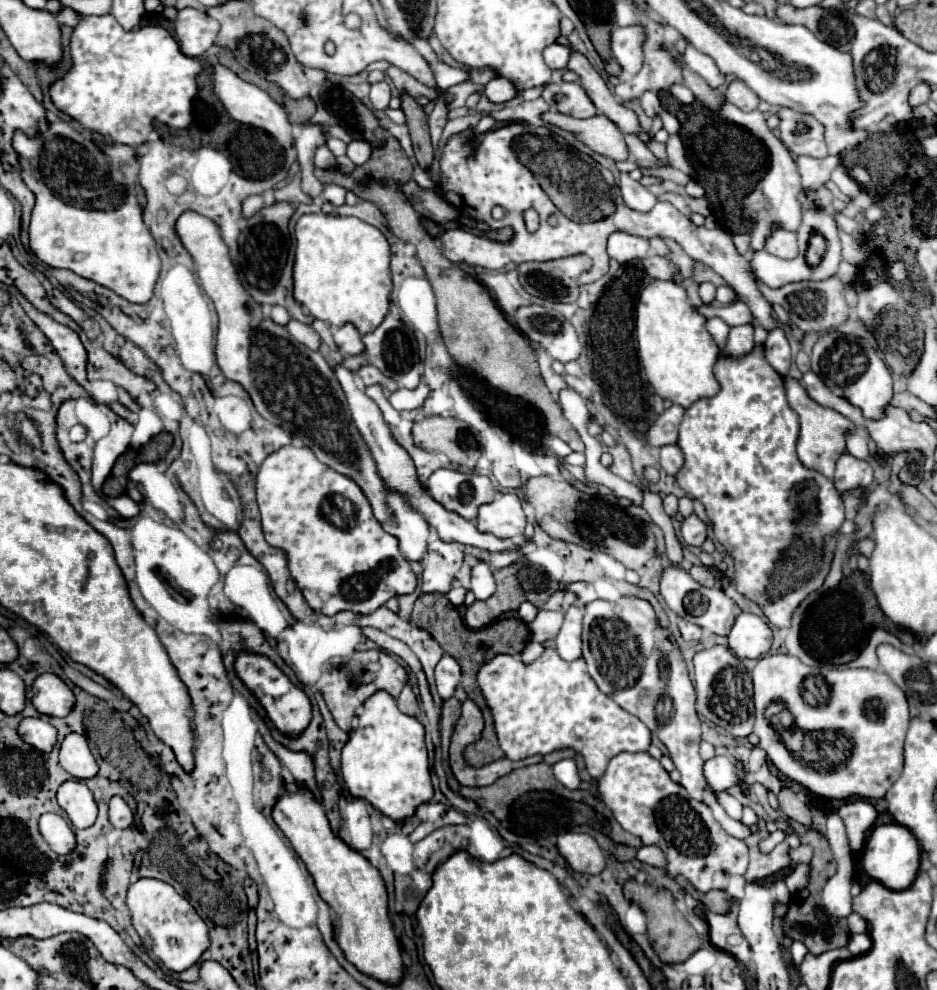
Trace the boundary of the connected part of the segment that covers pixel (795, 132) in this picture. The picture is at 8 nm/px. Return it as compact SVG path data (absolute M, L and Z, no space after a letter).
M781 108L777 114L781 118L779 138L793 154L805 154L811 158L827 156L821 124L817 124L813 116L793 112L791 108Z

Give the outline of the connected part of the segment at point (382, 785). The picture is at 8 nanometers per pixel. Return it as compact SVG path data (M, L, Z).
M375 692L363 704L359 726L349 732L349 740L343 746L341 772L351 796L371 802L395 822L411 818L419 804L433 798L425 728L417 718L399 712L395 698L387 692Z

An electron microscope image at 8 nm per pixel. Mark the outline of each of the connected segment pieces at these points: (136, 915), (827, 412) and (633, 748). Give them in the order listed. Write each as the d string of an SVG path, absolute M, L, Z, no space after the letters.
M137 880L129 886L127 906L131 910L133 926L147 950L151 950L163 966L173 972L183 972L195 966L201 954L209 948L209 928L195 912L195 908L177 890L163 880Z
M791 376L785 378L785 390L787 390L789 406L799 414L799 422L801 422L801 432L799 432L799 442L797 442L797 456L801 464L807 466L809 470L815 470L831 478L833 464L837 462L837 456L845 450L845 432L853 428L853 424L849 424L849 420L845 420L845 416L841 416L839 412L833 412L831 408L823 408L815 400L811 400L805 388L801 386L801 382Z
M547 648L533 664L521 664L517 656L499 654L479 670L477 680L493 712L499 746L509 760L523 760L533 754L549 754L559 748L573 748L575 752L583 754L587 772L593 778L601 778L613 756L619 752L645 752L651 744L649 728L597 688L593 678L587 674L587 664L583 658L567 662L557 654L555 648Z

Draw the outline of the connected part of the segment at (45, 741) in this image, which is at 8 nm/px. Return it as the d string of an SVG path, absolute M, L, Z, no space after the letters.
M23 718L17 726L19 736L41 752L51 752L57 740L57 730L41 718Z

